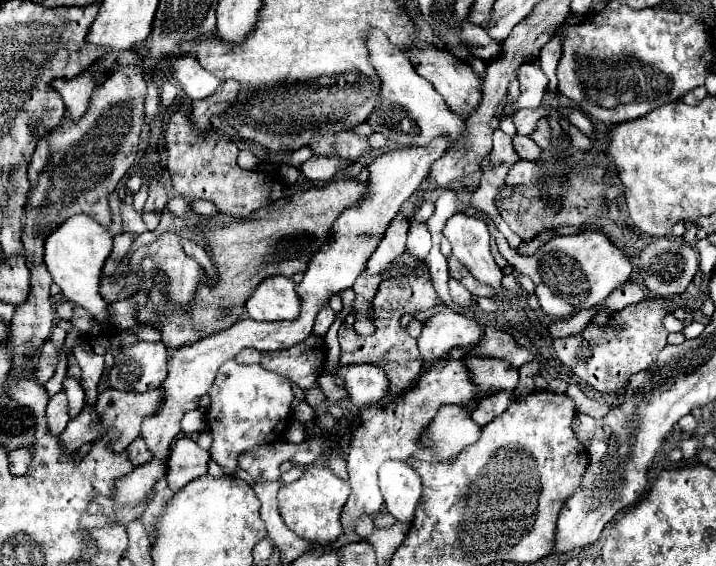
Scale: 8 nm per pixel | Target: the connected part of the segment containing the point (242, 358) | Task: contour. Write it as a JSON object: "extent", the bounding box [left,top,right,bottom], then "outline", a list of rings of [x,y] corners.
{"extent":[235,349,261,365],"outline":[[[243,349],[237,357],[235,357],[237,363],[243,363],[243,365],[251,365],[251,363],[259,363],[261,361],[261,353],[257,349]]]}

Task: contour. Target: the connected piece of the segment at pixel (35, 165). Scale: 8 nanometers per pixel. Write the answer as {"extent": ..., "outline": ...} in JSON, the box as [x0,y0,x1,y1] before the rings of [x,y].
{"extent":[29,135,49,187],"outline":[[[41,135],[39,145],[37,145],[37,149],[35,149],[35,153],[33,153],[33,159],[31,159],[31,163],[29,163],[29,181],[31,181],[31,187],[37,183],[37,177],[39,177],[41,169],[43,169],[45,163],[47,163],[47,155],[49,155],[47,137]]]}

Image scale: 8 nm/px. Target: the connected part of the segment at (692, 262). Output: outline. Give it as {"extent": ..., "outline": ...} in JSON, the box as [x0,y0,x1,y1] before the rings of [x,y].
{"extent":[639,237,699,299],"outline":[[[661,237],[655,243],[647,245],[639,255],[639,275],[643,279],[645,289],[651,291],[655,299],[669,299],[673,295],[681,295],[687,291],[689,283],[699,271],[697,253],[691,249],[689,243],[683,243],[683,237]]]}

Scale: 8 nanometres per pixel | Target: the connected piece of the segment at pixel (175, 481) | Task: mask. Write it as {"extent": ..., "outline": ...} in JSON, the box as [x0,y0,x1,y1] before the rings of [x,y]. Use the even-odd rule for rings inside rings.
{"extent":[167,435,211,493],"outline":[[[183,435],[175,439],[169,455],[169,473],[167,483],[173,493],[181,491],[187,483],[191,483],[197,477],[207,475],[207,463],[211,461],[211,453],[207,449],[201,449],[193,437]]]}

